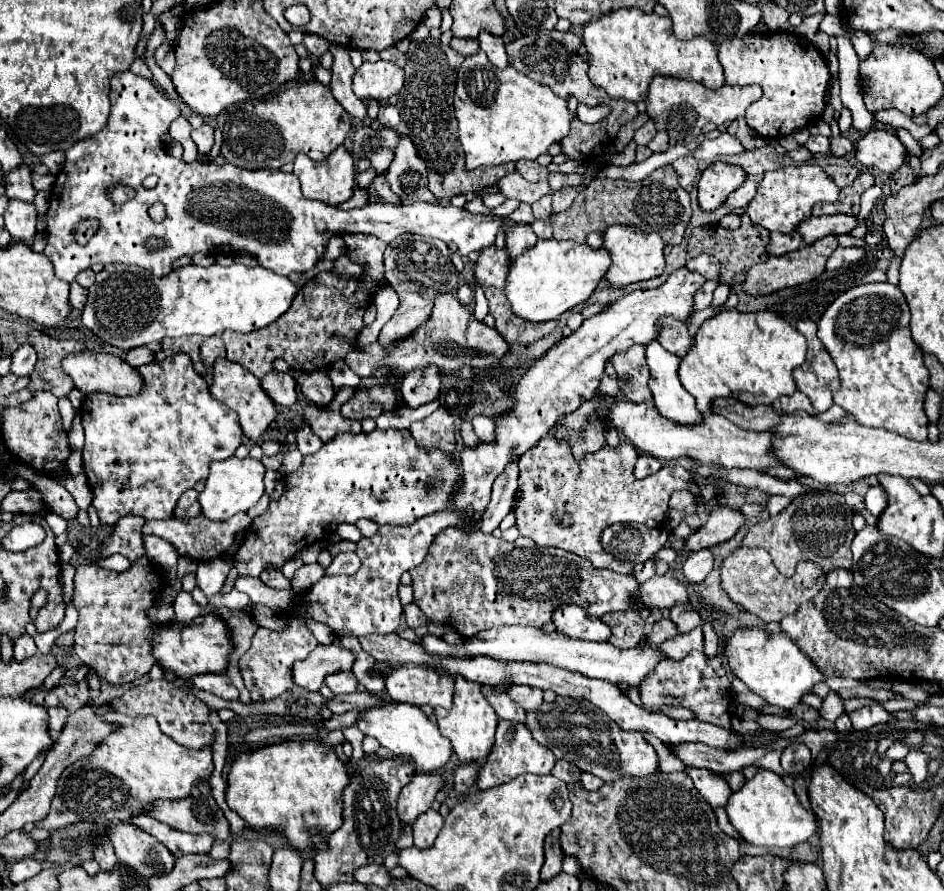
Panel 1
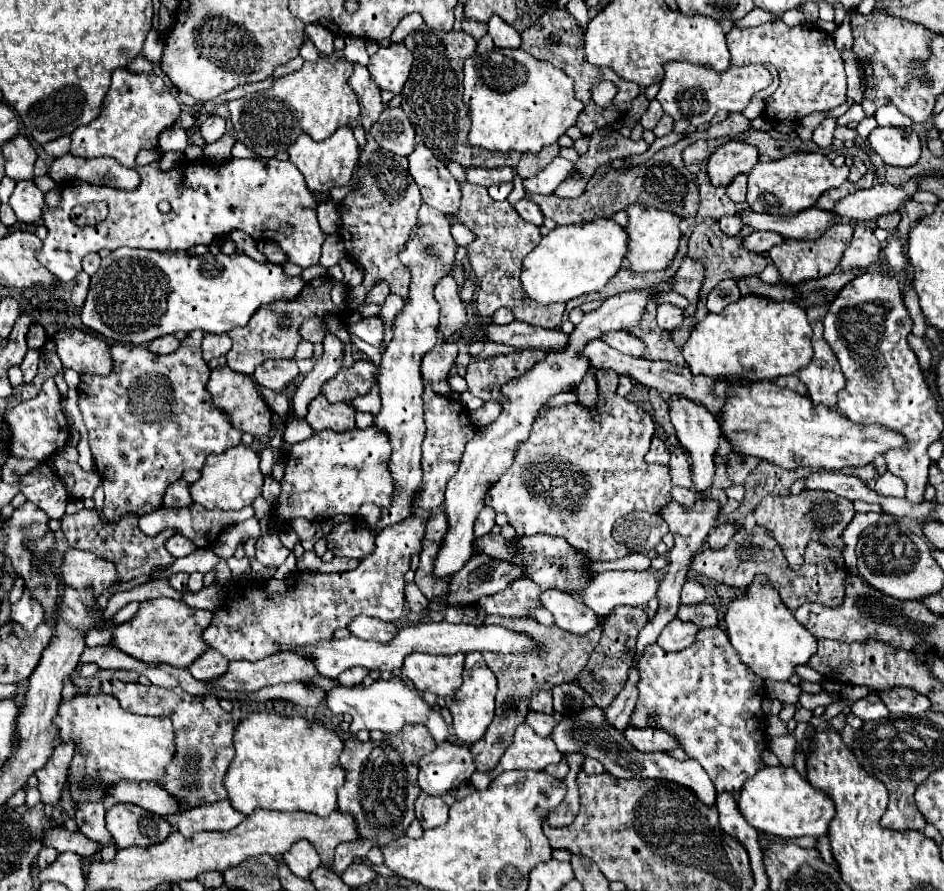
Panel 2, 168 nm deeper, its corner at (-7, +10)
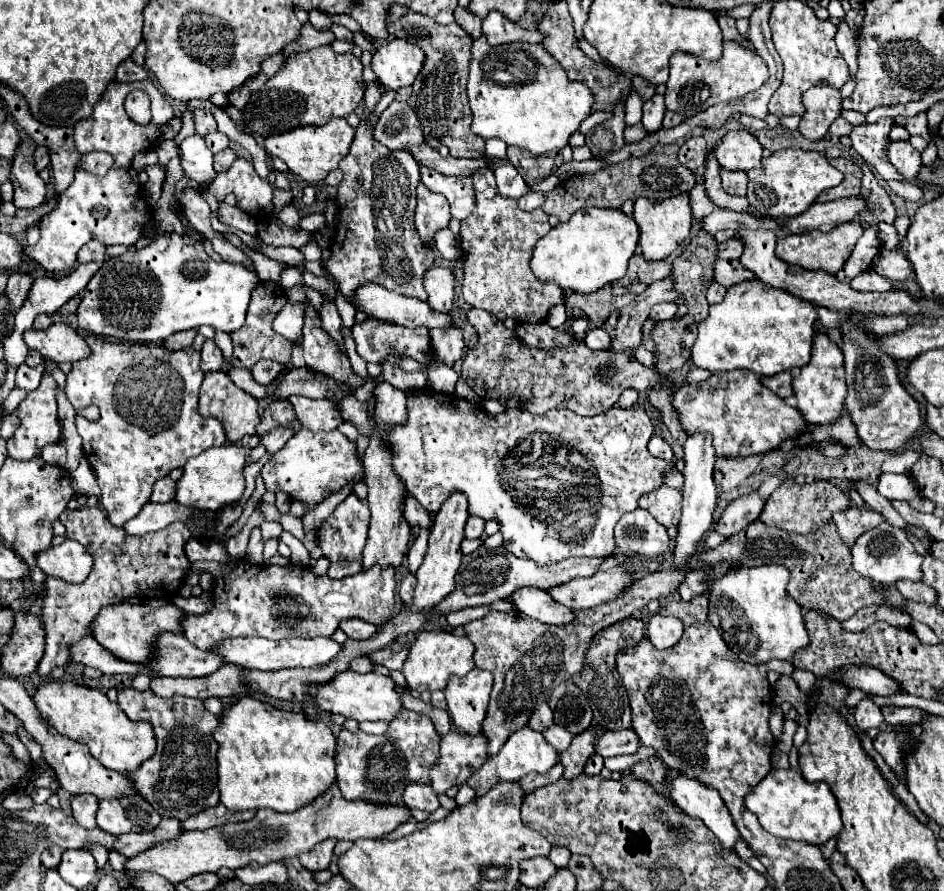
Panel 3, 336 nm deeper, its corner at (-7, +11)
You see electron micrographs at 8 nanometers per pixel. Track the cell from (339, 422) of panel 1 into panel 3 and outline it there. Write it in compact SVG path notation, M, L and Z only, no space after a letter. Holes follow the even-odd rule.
M290 396L288 400L292 402L302 426L312 432L330 432L342 424L342 414L334 400L310 400L304 396Z

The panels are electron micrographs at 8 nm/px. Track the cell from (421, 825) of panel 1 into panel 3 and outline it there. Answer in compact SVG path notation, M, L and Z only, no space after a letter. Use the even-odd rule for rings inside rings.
M408 784L404 790L404 802L410 810L418 808L428 814L432 814L440 808L438 796L434 794L434 790L428 784Z

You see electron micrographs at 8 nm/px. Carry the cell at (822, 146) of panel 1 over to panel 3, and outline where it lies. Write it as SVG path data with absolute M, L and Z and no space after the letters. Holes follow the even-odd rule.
M826 84L814 86L804 92L804 104L806 114L800 122L800 132L808 140L822 140L828 134L830 124L840 116L842 112L842 98L836 88L830 88Z

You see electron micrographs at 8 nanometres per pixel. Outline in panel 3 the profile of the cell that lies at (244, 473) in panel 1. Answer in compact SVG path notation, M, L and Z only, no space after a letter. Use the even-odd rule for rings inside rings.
M224 444L220 448L206 450L196 458L190 458L190 462L184 466L182 478L178 480L176 502L214 512L222 510L224 506L240 502L246 490L246 480L244 480L246 464L248 464L248 454L246 448L240 444Z

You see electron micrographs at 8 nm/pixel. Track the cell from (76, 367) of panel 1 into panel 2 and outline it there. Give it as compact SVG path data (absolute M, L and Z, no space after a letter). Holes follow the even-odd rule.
M80 329L56 331L50 337L56 345L56 353L64 367L82 373L110 373L110 353L106 353L106 341L92 337Z

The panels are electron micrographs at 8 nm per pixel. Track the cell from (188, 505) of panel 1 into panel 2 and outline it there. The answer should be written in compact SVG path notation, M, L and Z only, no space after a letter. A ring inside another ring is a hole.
M184 479L174 481L166 489L166 493L162 497L162 505L164 507L184 507L184 505L190 505L192 501L190 501L190 491L188 489L190 489L190 485Z

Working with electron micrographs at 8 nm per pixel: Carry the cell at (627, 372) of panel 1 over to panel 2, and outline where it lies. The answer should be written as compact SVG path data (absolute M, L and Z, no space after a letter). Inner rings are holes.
M610 331L610 333L604 333L600 337L602 341L606 341L612 349L618 349L620 353L626 353L626 355L644 355L644 349L646 345L642 341L638 341L638 337L626 333L626 331Z

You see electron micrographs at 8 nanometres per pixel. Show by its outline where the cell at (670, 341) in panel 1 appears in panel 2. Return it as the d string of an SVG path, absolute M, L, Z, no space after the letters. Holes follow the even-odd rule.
M662 303L658 305L658 315L656 315L656 321L662 329L666 331L672 331L676 327L682 325L684 317L682 317L682 309L676 307L676 305L670 305L670 303Z

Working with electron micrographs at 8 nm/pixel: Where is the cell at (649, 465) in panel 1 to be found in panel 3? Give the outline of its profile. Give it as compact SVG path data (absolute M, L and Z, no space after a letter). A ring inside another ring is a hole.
M652 436L652 438L650 438L650 442L648 442L648 452L650 452L652 456L664 458L664 460L672 460L672 456L674 456L672 448L668 446L668 442L666 442L664 438L660 438L660 436Z

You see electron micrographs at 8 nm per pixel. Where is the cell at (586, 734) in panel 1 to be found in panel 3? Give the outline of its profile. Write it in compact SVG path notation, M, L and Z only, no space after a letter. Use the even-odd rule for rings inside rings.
M678 772L676 776L670 776L670 796L674 796L674 802L686 814L700 818L716 834L724 848L734 848L740 834L714 788L706 788L706 784L698 784L698 780Z

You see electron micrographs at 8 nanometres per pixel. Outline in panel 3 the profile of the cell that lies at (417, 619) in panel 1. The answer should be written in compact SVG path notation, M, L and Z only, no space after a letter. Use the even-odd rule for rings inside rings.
M406 574L402 584L400 584L400 598L404 604L410 604L412 596L414 596L414 588L416 588L416 576L414 574Z

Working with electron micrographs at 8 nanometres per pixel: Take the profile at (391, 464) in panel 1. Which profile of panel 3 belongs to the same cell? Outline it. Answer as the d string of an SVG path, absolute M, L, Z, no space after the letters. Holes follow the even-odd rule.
M304 426L286 442L286 446L272 456L272 460L262 468L262 478L266 490L282 490L290 494L292 500L302 502L308 510L328 498L332 492L338 492L346 482L358 482L364 478L362 462L358 460L358 446L350 442L342 432L310 432Z

